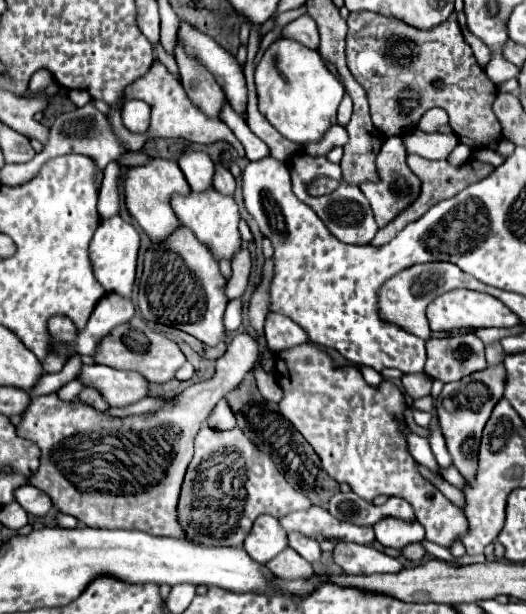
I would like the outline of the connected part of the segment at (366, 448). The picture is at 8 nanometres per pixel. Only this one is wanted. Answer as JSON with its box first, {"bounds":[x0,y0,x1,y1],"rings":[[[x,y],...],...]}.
{"bounds":[274,342,470,548],"rings":[[[304,342],[300,346],[276,352],[274,374],[284,392],[278,402],[280,414],[292,422],[292,426],[300,430],[306,442],[316,450],[322,460],[322,468],[330,478],[336,482],[346,482],[354,494],[370,504],[380,494],[404,494],[402,488],[412,488],[412,504],[420,504],[420,524],[426,528],[426,540],[450,548],[456,540],[466,536],[470,526],[464,512],[420,474],[418,462],[408,450],[408,436],[404,432],[404,412],[408,410],[408,404],[398,386],[390,380],[382,380],[380,386],[370,386],[356,366],[334,366],[328,352],[314,342]]]}

